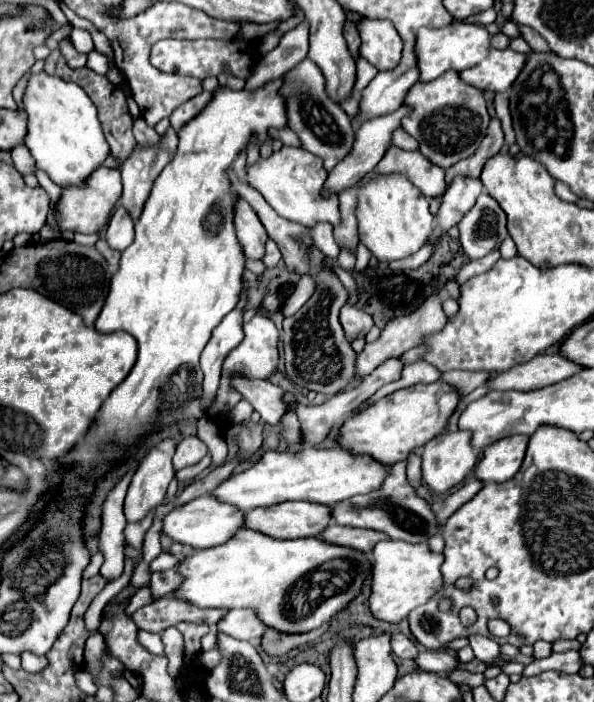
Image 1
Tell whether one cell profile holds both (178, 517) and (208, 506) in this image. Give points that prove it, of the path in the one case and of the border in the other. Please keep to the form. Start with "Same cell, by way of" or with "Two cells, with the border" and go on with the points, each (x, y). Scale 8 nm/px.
Same cell, by way of (200, 515)

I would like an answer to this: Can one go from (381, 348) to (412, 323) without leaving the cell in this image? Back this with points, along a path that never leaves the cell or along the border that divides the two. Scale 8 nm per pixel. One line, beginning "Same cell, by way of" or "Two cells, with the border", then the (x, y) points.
Same cell, by way of (395, 336)

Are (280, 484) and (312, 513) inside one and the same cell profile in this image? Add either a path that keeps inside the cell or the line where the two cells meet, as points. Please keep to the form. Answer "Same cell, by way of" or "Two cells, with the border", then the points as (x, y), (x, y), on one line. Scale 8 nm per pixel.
Two cells, with the border (244, 513), (248, 512), (249, 510), (254, 510), (255, 508), (272, 506), (286, 501), (305, 501), (314, 502), (317, 504), (330, 505)

